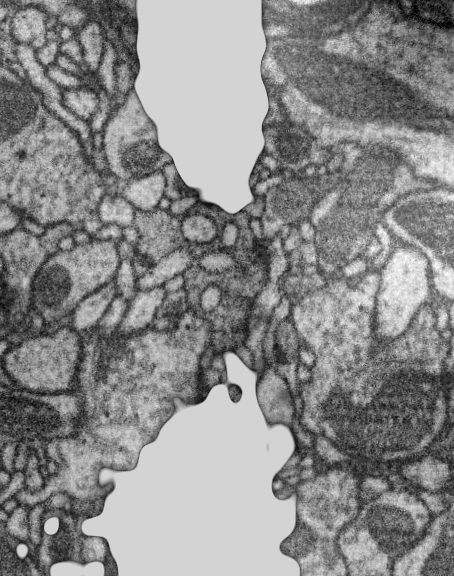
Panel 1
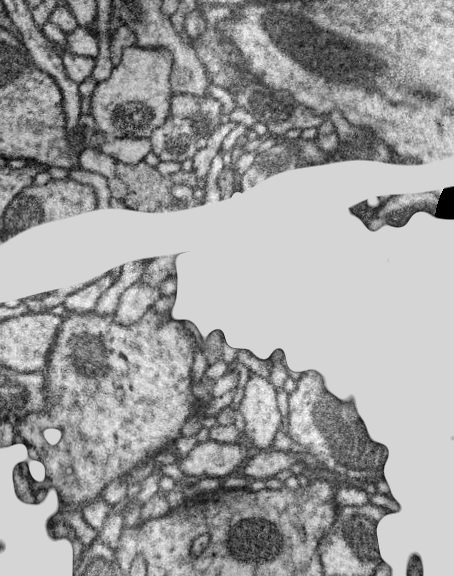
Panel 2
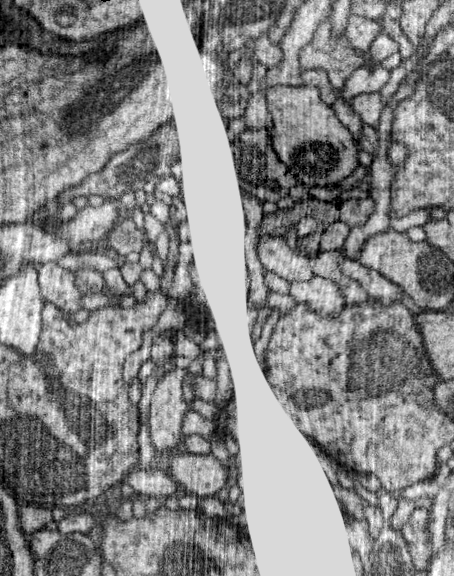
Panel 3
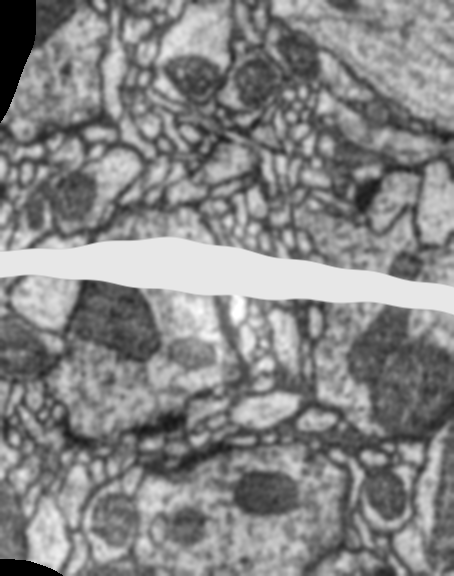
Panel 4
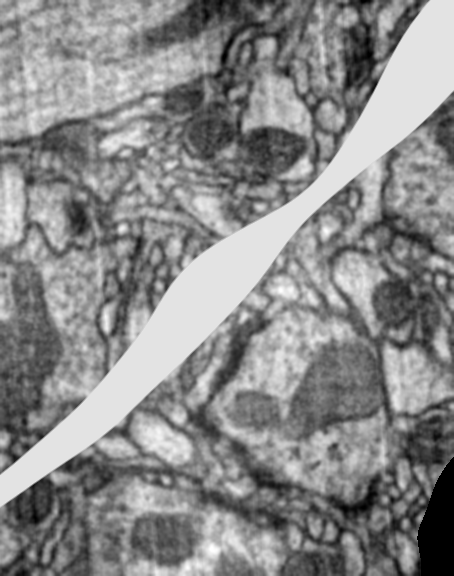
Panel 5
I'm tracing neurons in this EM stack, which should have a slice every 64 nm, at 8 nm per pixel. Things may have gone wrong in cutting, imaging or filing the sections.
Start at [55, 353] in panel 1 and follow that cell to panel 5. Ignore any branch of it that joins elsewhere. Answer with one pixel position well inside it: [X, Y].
[415, 379]

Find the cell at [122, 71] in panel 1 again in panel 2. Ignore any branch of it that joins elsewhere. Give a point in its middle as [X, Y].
[122, 38]

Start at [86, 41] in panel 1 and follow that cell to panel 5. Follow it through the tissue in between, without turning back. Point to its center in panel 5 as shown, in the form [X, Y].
[348, 17]

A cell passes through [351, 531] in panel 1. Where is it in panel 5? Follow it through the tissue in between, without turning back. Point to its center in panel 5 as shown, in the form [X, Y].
[35, 504]

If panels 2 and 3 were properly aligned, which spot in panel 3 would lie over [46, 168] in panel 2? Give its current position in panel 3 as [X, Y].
[409, 222]

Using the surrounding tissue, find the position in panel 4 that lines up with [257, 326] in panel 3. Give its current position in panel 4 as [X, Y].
[233, 237]

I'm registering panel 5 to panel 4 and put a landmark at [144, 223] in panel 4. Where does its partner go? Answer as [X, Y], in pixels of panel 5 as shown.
[323, 332]

